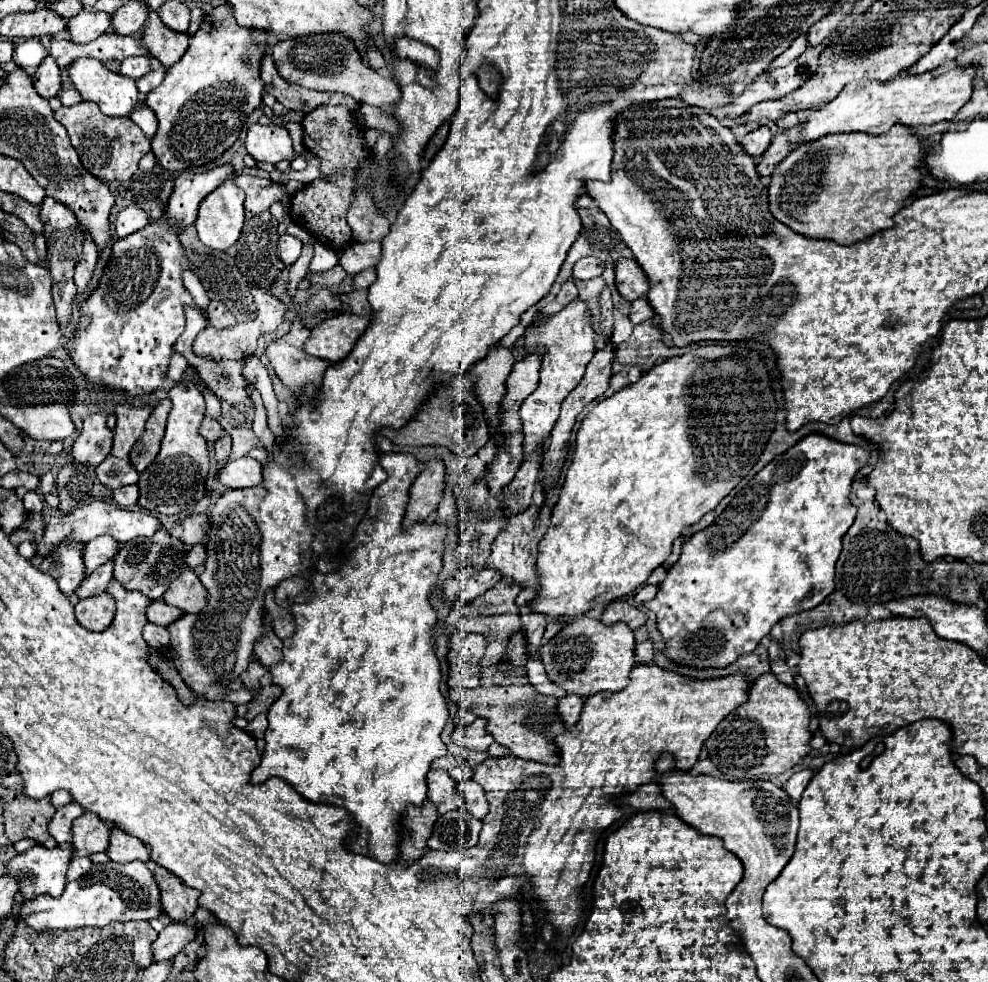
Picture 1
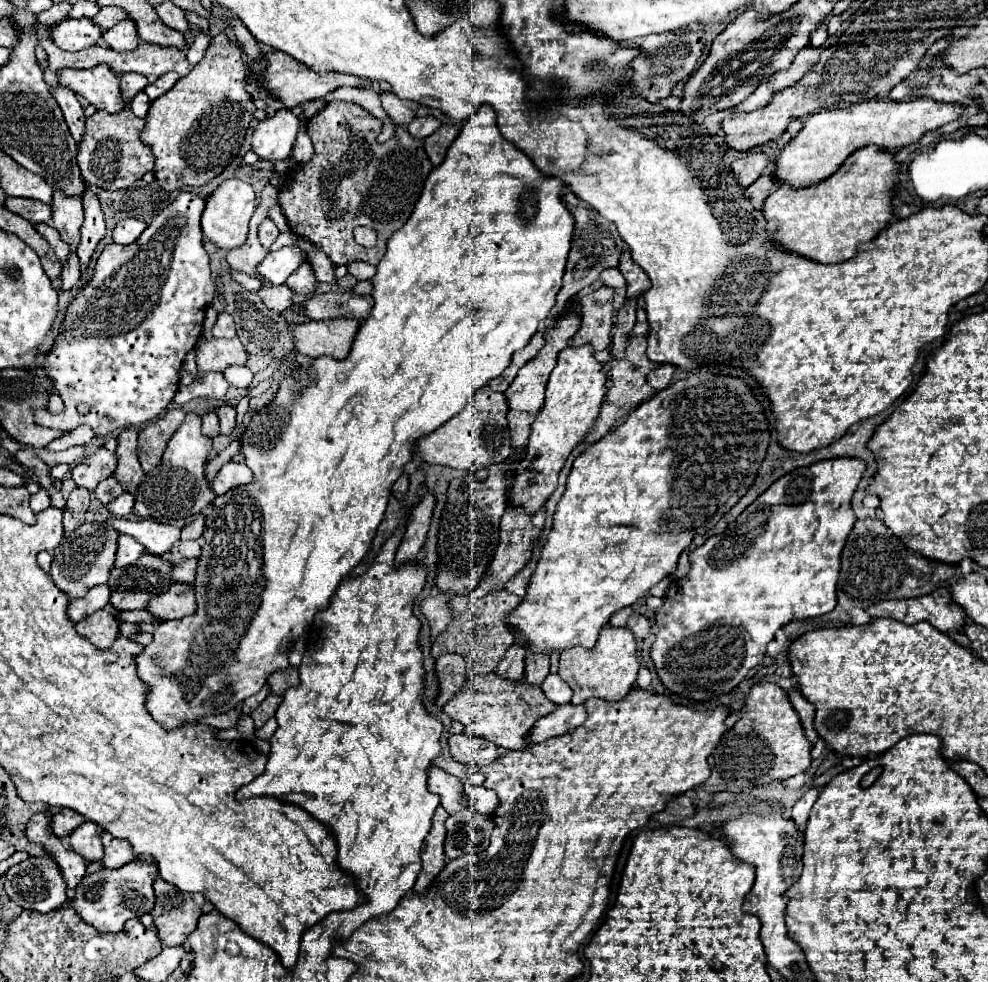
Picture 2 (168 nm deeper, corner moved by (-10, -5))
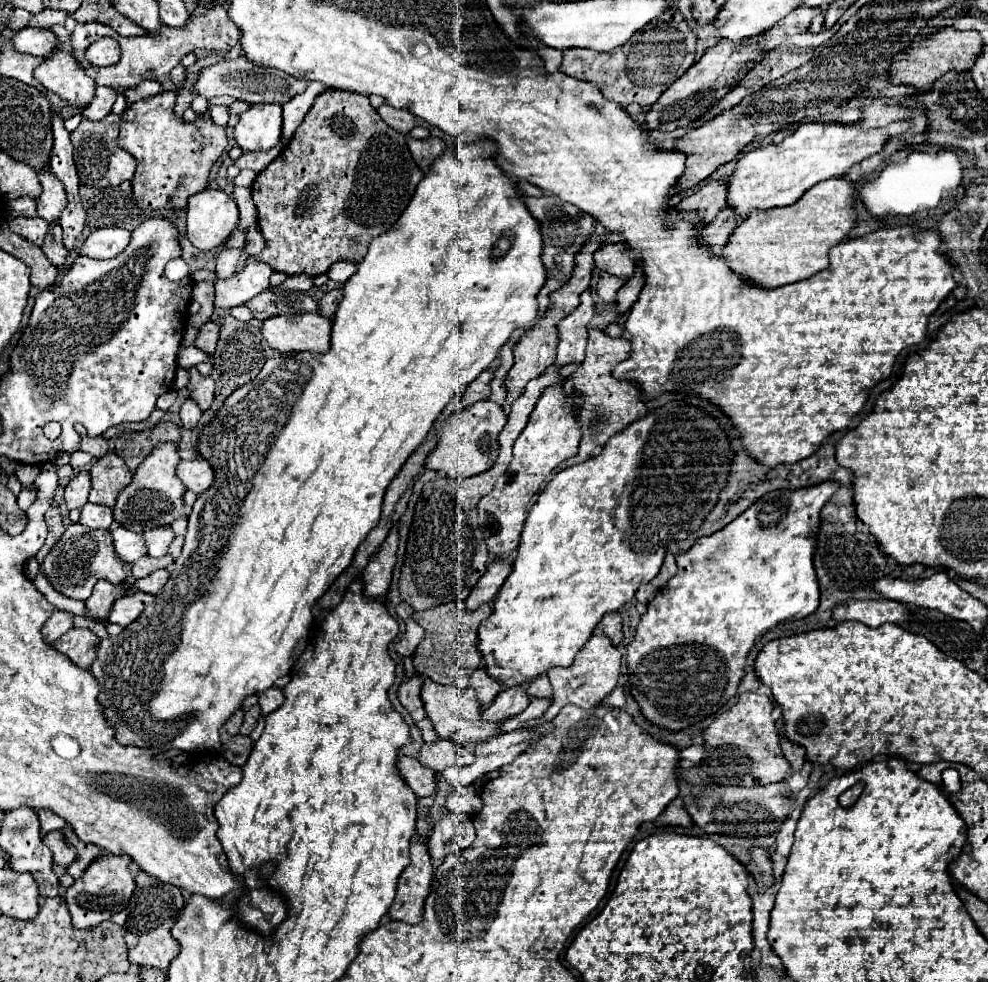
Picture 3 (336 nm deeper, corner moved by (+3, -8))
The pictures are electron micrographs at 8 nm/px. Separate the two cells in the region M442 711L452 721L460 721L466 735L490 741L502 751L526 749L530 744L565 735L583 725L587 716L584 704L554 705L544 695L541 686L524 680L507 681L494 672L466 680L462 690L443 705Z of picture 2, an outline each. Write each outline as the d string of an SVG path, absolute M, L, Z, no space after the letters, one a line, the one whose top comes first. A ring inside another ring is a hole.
M492 672L466 680L462 690L443 705L442 711L452 721L460 721L466 735L490 741L505 751L521 750L530 746L527 742L528 732L531 732L536 721L554 712L556 707L544 695L541 686L531 685L524 680L507 681Z
M571 702L557 706L554 712L536 721L528 732L527 742L535 744L565 735L583 725L586 716L584 704L572 705Z

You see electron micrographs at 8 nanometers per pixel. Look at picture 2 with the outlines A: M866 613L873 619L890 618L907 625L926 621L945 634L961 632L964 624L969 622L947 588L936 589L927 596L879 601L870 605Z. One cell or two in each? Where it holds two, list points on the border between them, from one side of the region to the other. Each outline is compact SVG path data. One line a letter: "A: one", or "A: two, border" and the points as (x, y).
A: one

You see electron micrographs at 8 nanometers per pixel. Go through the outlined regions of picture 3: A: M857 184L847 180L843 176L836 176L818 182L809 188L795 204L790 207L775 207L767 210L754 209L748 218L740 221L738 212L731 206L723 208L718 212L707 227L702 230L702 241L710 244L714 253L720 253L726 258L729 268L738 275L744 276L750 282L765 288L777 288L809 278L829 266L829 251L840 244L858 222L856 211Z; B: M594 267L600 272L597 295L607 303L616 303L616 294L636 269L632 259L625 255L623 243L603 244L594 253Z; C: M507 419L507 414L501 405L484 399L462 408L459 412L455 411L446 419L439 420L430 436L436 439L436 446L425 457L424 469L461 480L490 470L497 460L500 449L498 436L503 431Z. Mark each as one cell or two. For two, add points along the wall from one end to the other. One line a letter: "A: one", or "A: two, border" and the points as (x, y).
A: two, border (740, 221), (728, 237), (720, 252)
B: two, border (600, 272), (611, 273), (625, 281)
C: one

